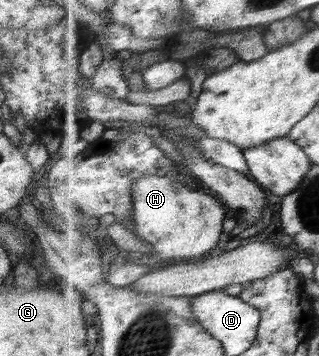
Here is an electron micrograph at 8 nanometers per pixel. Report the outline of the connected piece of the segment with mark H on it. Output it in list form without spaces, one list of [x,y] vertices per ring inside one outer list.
[[[144,176],[134,187],[134,202],[135,225],[132,232],[152,244],[161,258],[200,258],[214,250],[222,240],[228,209],[213,192],[188,188],[186,184],[170,180],[168,176]]]

